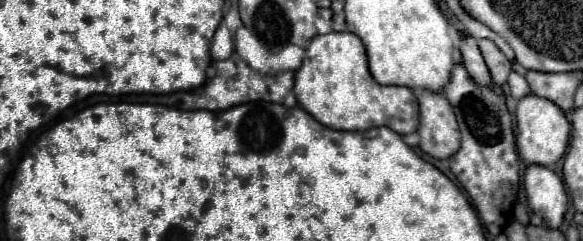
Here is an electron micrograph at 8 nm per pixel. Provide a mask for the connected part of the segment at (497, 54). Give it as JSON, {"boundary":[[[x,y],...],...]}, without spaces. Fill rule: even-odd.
{"boundary":[[[483,38],[483,40],[477,40],[477,44],[479,44],[481,52],[483,52],[483,58],[485,58],[485,64],[487,64],[489,72],[491,72],[493,82],[495,82],[495,84],[497,84],[497,82],[505,84],[505,82],[507,82],[507,76],[509,76],[509,72],[511,72],[509,60],[501,54],[501,50],[497,50],[497,46],[495,46],[493,42],[489,42],[489,40]]]}

